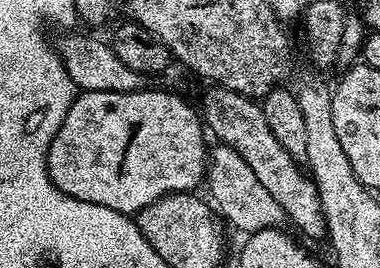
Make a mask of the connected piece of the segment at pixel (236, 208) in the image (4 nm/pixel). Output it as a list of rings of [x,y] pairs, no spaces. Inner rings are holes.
[[[216,143],[210,149],[205,173],[205,188],[211,191],[209,200],[217,209],[218,215],[228,224],[231,223],[242,234],[260,232],[266,228],[278,228],[285,217],[277,198],[261,186],[257,174],[249,167],[249,162],[229,146]],[[215,147],[215,148],[214,148]]]

